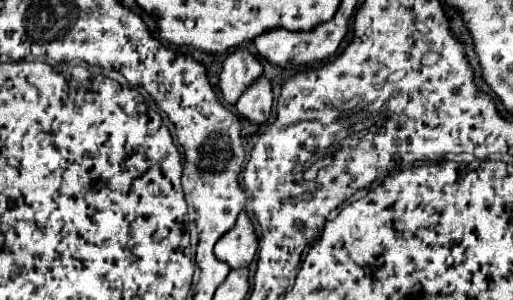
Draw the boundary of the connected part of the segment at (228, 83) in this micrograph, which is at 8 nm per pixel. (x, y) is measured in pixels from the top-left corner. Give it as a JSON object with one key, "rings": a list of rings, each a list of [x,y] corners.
{"rings":[[[243,47],[233,51],[225,61],[223,61],[223,71],[221,71],[221,93],[223,99],[231,105],[237,103],[237,99],[247,91],[249,85],[253,85],[263,73],[261,63]]]}

